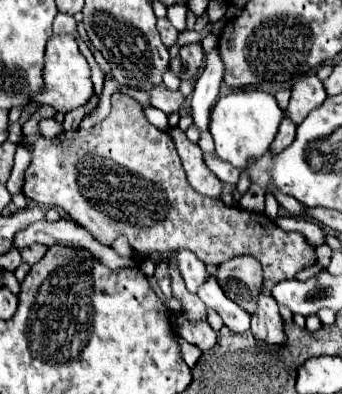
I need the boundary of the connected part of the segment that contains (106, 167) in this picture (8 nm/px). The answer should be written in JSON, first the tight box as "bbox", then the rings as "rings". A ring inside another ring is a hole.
{"bbox":[19,93,317,293],"rings":[[[115,93],[111,97],[111,113],[101,123],[97,123],[89,131],[63,131],[53,139],[39,135],[39,131],[35,129],[39,127],[41,119],[49,117],[49,111],[55,109],[49,105],[37,105],[33,115],[23,123],[23,137],[19,143],[31,153],[31,165],[25,171],[23,195],[47,207],[61,207],[75,223],[85,227],[103,245],[111,245],[119,235],[125,235],[129,239],[129,245],[141,257],[151,257],[157,253],[173,259],[177,251],[189,249],[199,259],[203,259],[205,265],[215,267],[237,255],[253,255],[263,265],[267,293],[279,281],[295,279],[299,271],[317,263],[315,247],[311,247],[301,233],[283,231],[263,213],[245,211],[241,207],[227,207],[221,203],[221,199],[211,199],[197,193],[187,183],[173,139],[169,137],[169,133],[159,131],[145,119],[141,105],[133,97],[125,93]]]}

